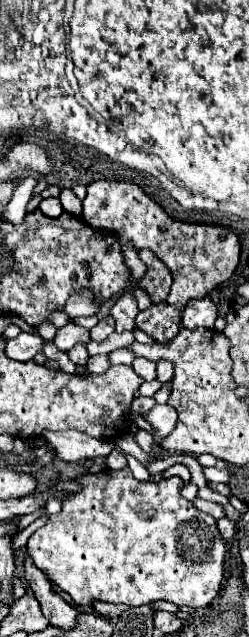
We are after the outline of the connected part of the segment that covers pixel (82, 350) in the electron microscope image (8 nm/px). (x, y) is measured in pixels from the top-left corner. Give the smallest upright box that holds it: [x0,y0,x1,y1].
[68,343,88,365]

